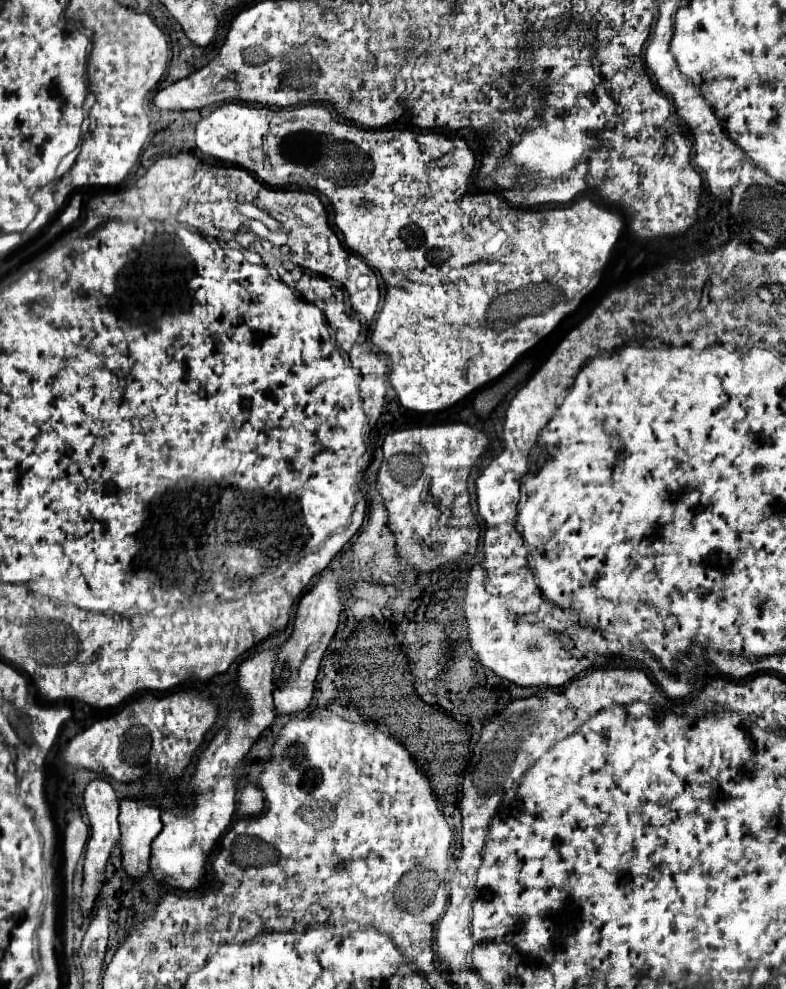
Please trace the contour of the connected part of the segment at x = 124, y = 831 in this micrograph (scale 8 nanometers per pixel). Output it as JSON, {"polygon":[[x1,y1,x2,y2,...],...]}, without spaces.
{"polygon":[[121,800,121,862,129,878,137,880,149,872,151,842,161,832,159,810,149,800]]}

